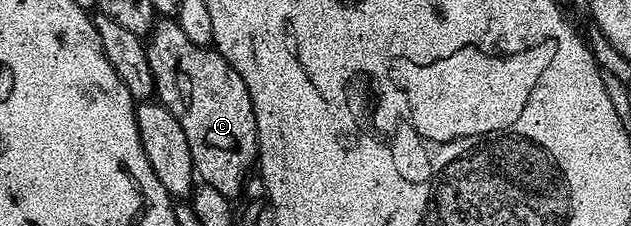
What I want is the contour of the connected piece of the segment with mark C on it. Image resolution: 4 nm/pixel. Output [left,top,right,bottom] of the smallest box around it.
[145,17,258,197]

